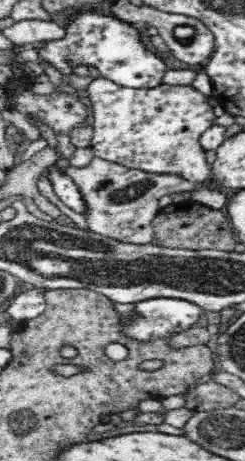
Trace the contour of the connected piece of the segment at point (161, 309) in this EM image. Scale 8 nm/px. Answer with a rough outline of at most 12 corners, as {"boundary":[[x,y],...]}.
{"boundary":[[153,297],[119,313],[117,324],[139,343],[193,328],[203,309],[193,302]]}

